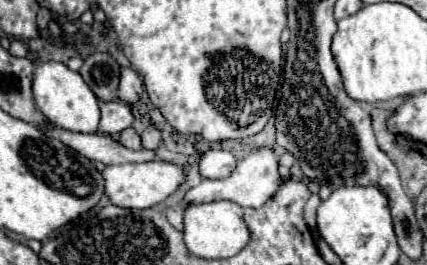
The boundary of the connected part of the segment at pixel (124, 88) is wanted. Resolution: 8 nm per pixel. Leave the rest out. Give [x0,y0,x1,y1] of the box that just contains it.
[119,68,143,104]

